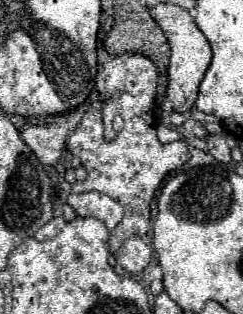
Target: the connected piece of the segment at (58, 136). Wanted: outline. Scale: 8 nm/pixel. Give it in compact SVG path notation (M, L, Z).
M27 125L21 131L21 139L31 147L43 167L55 165L62 156L67 131L55 125Z

